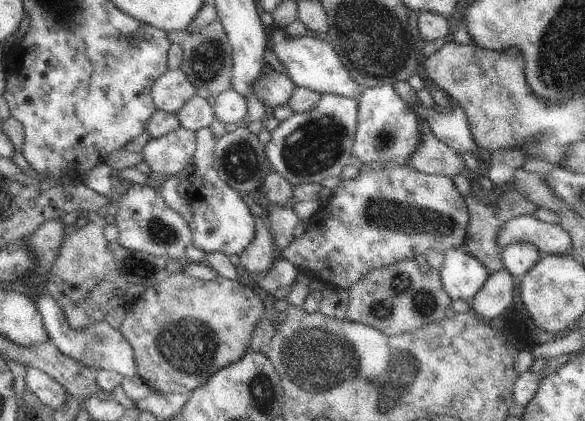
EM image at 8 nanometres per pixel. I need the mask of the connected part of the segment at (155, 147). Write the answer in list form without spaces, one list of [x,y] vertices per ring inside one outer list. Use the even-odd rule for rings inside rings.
[[[180,126],[174,132],[151,139],[141,153],[152,172],[172,176],[192,164],[196,141],[195,132]]]

